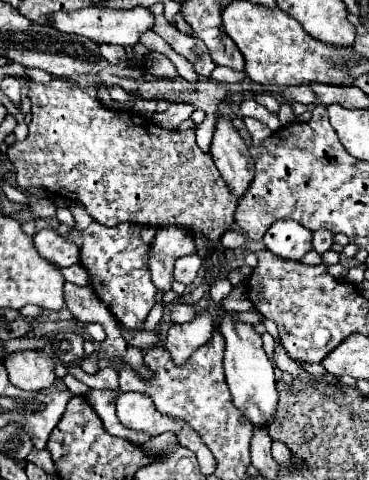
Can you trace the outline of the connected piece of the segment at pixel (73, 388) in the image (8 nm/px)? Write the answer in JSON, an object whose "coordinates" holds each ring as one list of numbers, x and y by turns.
{"coordinates":[[66,375,66,377,64,377,64,385,70,389,70,393,72,393,72,395,84,395,84,393,90,389,88,385,84,385,84,383,76,381,72,375]]}

